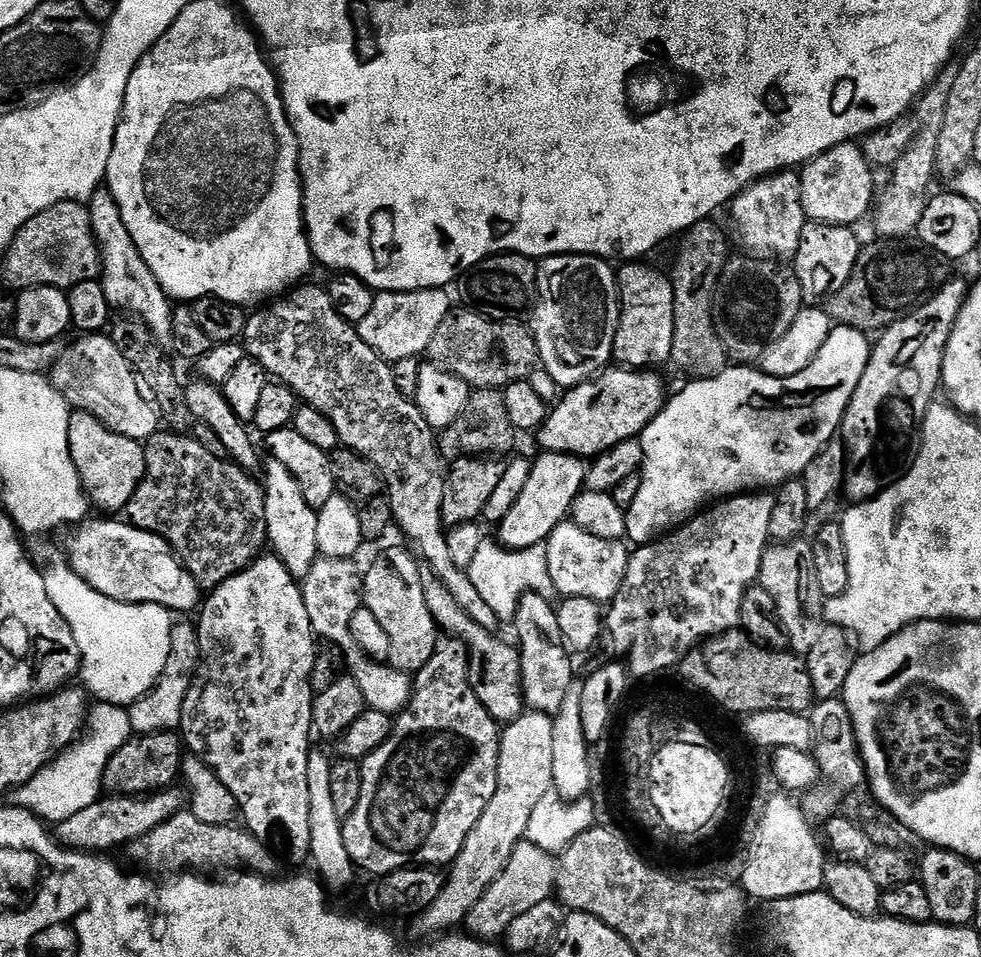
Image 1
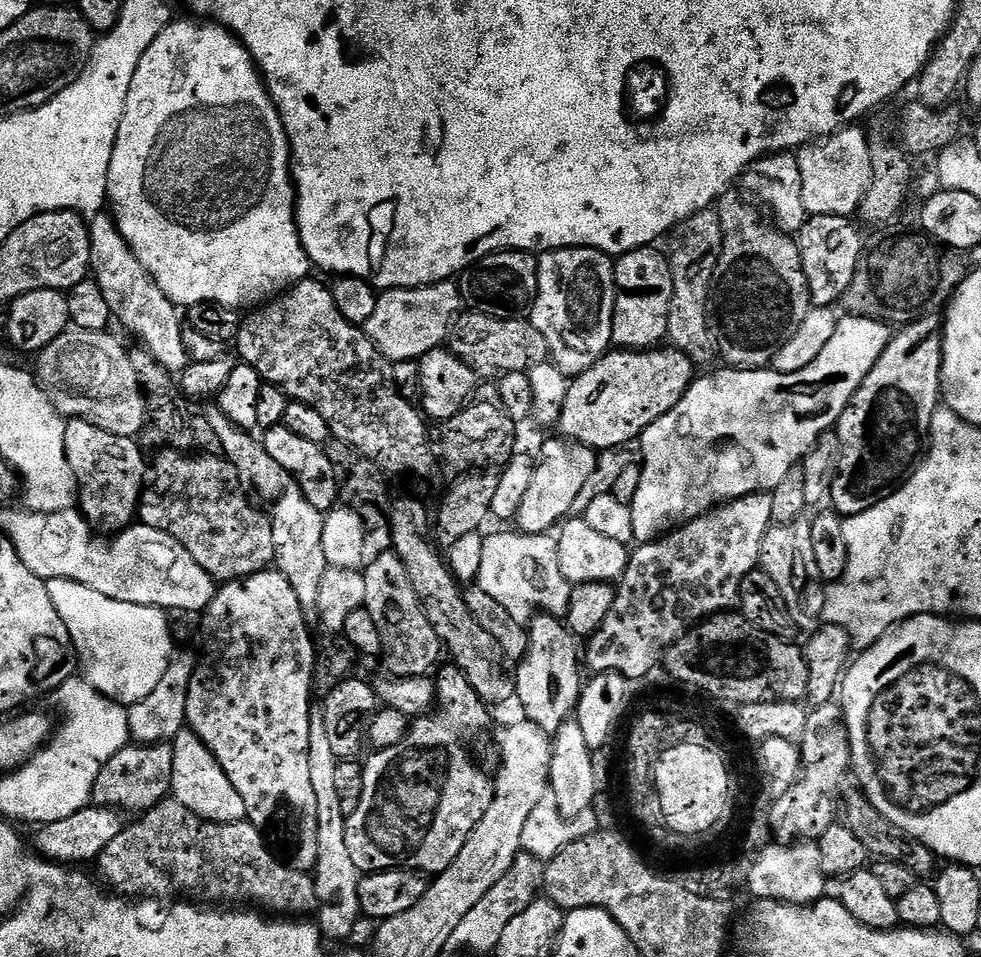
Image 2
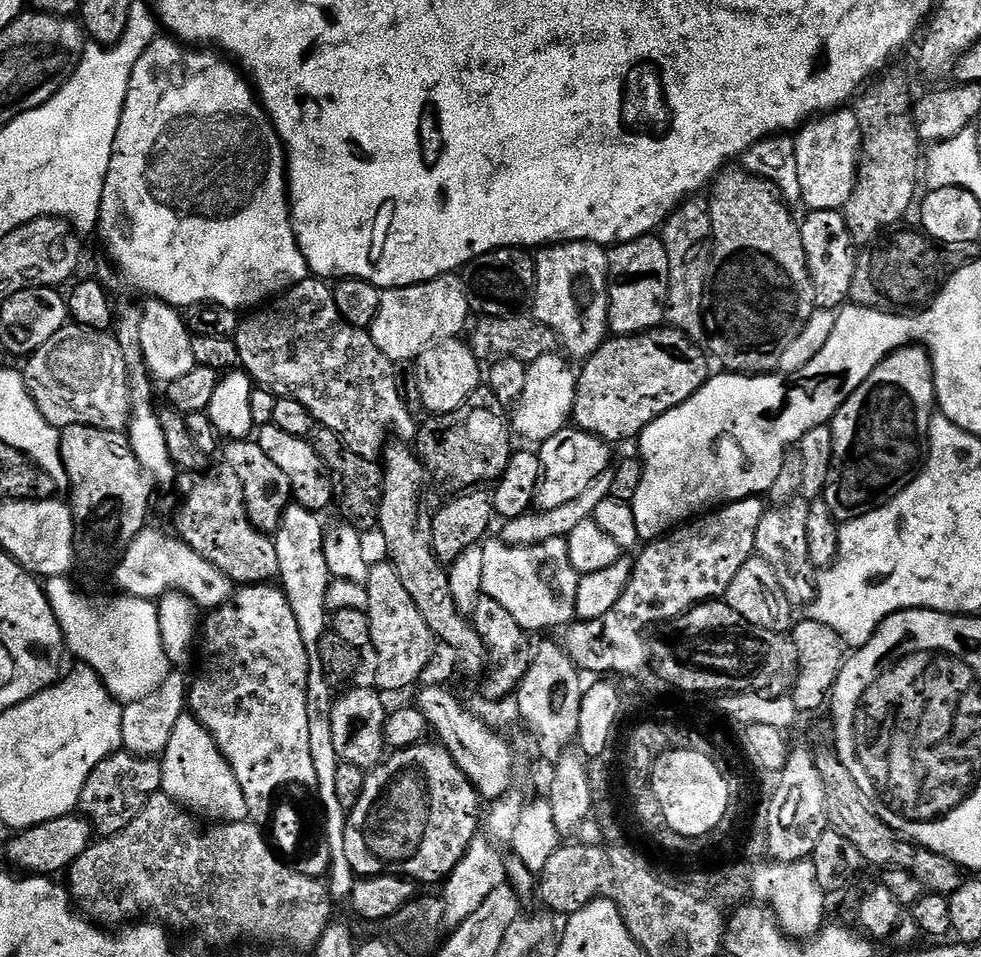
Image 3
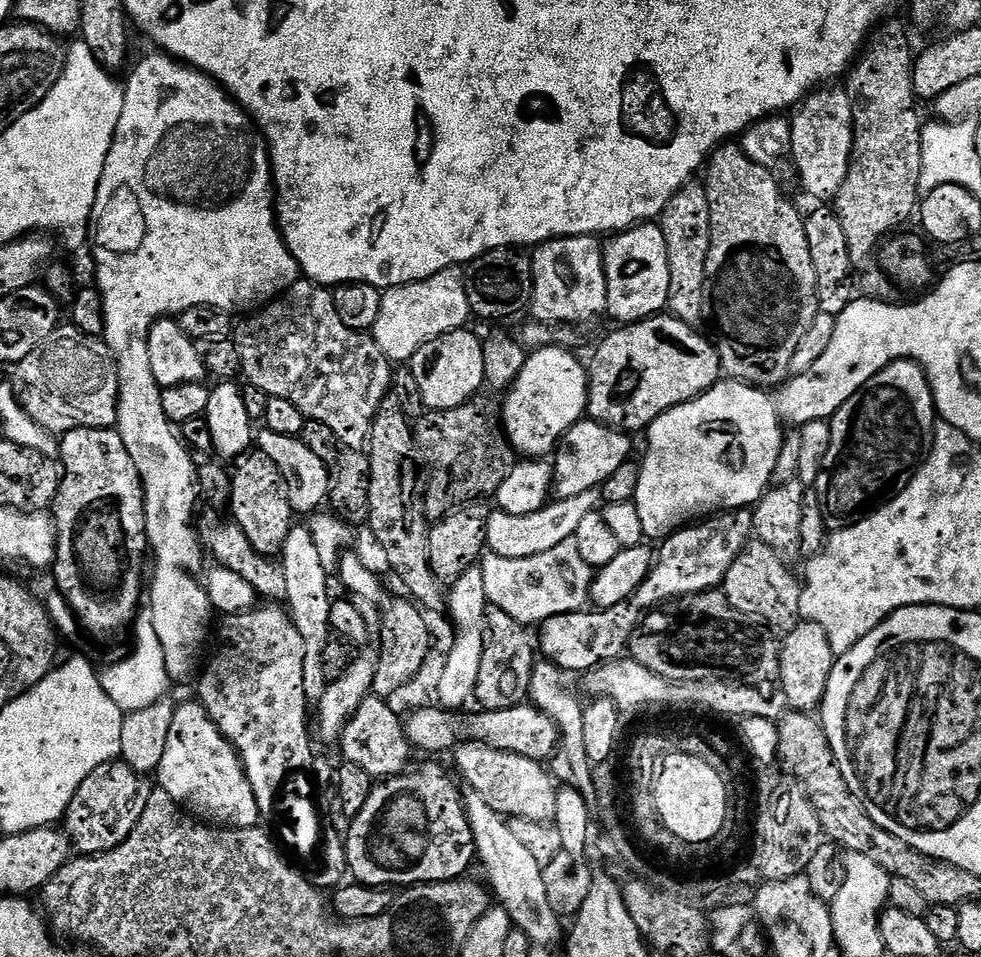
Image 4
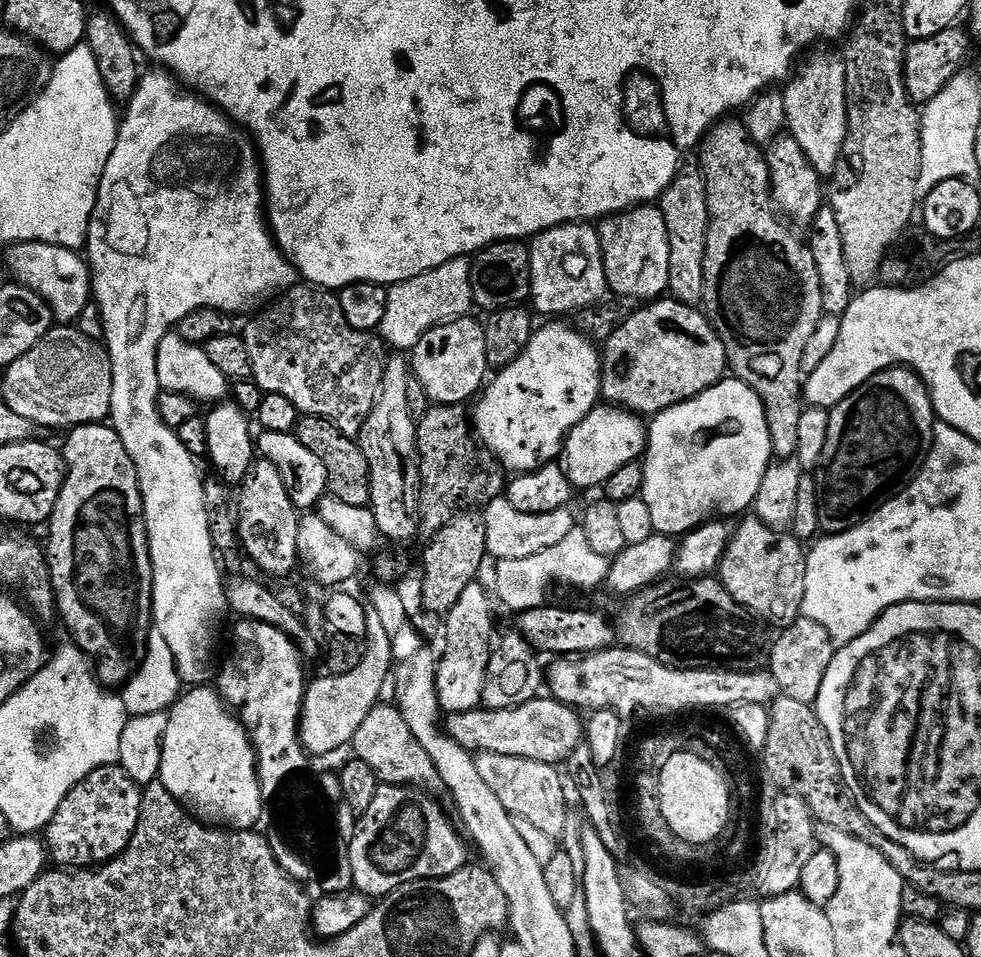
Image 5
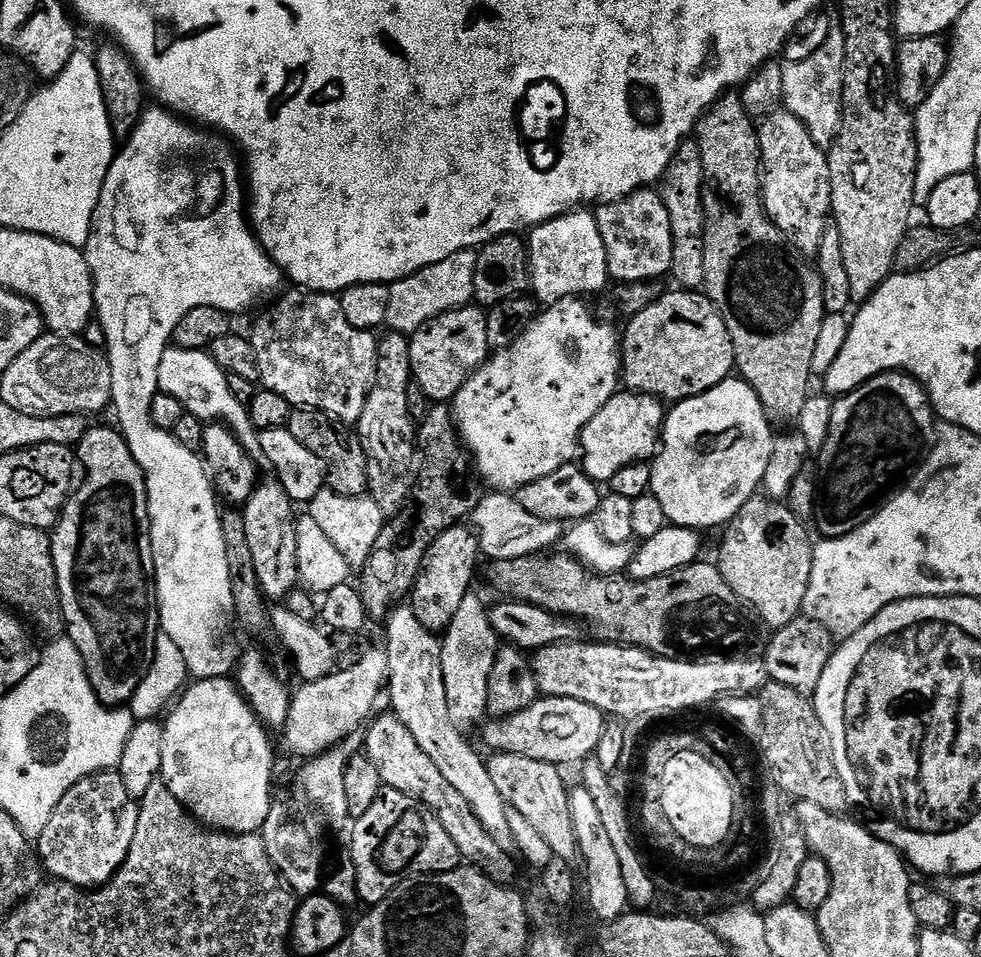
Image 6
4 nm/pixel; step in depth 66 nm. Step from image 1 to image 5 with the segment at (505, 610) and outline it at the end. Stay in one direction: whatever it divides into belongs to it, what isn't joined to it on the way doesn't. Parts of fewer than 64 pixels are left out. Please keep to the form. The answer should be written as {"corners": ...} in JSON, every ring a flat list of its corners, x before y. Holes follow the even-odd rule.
{"corners":[[577,526,561,542,542,550,542,553,522,559,504,559,495,563,496,592,501,602,515,613,543,607,550,586,556,582,580,590,592,590,607,581,611,559,595,553,582,526]]}

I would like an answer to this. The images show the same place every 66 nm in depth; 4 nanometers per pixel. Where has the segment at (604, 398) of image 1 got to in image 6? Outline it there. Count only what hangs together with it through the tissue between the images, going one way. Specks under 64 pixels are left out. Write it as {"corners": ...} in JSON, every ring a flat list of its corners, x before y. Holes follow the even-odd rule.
{"corners":[[672,290,656,299,641,313,627,321,628,329,620,341,620,378,623,387,643,396,655,396,661,402,679,402,701,396,706,390,718,386,733,375,736,359,734,342,722,314,707,295,700,290]]}

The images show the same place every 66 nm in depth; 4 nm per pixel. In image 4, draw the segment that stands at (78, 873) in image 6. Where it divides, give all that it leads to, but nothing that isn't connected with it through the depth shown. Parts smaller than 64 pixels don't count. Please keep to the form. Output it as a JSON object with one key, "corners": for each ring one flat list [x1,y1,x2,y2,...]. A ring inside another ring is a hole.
{"corners":[[120,758,98,766,98,770,90,770,86,782,78,786,70,806,64,811,62,828,68,833,73,849,80,856,97,856,126,842,138,818,142,818,146,802,150,802,153,787,147,775,136,772]]}

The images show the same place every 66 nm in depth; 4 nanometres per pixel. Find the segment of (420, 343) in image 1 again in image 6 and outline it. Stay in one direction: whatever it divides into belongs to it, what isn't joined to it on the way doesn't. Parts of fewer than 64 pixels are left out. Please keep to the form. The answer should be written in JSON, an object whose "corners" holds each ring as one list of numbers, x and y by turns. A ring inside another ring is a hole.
{"corners":[[467,248,458,250,458,254,450,254,450,258,442,258,442,262,434,262,434,266,426,266,406,278,393,280,388,285,390,310,387,327,394,332,411,334,450,310,469,307,473,303,475,265,476,252]]}

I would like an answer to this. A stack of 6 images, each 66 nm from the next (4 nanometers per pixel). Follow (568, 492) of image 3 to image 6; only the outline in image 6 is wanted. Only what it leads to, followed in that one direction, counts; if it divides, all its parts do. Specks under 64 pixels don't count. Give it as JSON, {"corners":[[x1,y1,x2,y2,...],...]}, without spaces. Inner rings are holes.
{"corners":[[627,390,617,391,580,432,578,452,581,457,584,455,582,467,586,475,597,482,610,482,614,474,622,470,622,466,655,457,665,415,665,405,655,396,643,396,640,392]]}

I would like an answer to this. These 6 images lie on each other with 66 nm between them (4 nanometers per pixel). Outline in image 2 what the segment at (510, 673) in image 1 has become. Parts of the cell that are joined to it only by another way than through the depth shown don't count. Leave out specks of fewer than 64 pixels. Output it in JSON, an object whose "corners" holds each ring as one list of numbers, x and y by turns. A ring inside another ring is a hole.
{"corners":[[400,500,391,505,390,529,392,531,392,549,409,574,410,585,418,596,418,602,429,619,430,626,440,639,441,645,452,655,451,663,466,674,466,682,474,686,481,700,489,706,504,704,515,697,516,685,510,672,503,668,500,648,496,640,470,614,470,606,464,601,465,589,462,587,446,563,445,557,426,537,424,531,430,528,430,516,416,500]]}

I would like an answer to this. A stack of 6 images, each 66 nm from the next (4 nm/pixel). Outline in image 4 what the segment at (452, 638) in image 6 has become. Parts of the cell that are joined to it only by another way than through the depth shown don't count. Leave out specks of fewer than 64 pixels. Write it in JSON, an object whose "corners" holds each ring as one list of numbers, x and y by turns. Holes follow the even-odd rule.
{"corners":[[479,565,458,578,458,582,449,589,446,606,448,616,455,627,454,647,448,655,448,661,441,677,437,696,440,706,445,711,457,711,468,700,471,701,477,686,479,667,482,664,482,652,485,649,485,638,488,636,488,610,490,603,484,587,484,574]]}

